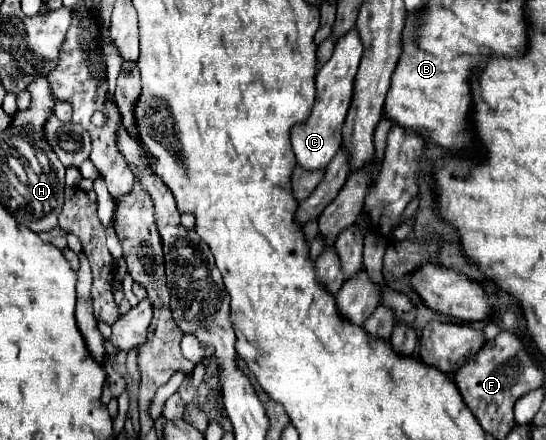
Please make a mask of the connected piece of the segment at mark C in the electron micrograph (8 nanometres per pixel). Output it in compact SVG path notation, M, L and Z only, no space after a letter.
M356 29L344 35L338 43L336 49L326 65L322 65L314 77L316 83L316 101L312 107L312 113L308 121L294 125L290 131L292 139L292 151L296 155L298 167L306 171L316 171L316 169L326 169L336 151L342 145L342 121L346 119L350 101L352 101L352 87L354 87L354 77L358 69L358 61L362 57L362 41L358 41Z

